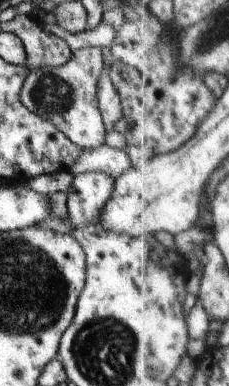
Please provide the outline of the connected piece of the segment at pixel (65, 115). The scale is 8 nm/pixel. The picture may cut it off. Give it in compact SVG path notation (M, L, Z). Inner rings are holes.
M86 47L73 51L73 57L59 67L44 66L31 69L23 81L19 99L31 113L57 126L80 149L97 149L105 144L104 126L97 99L97 83L105 71L105 51Z

